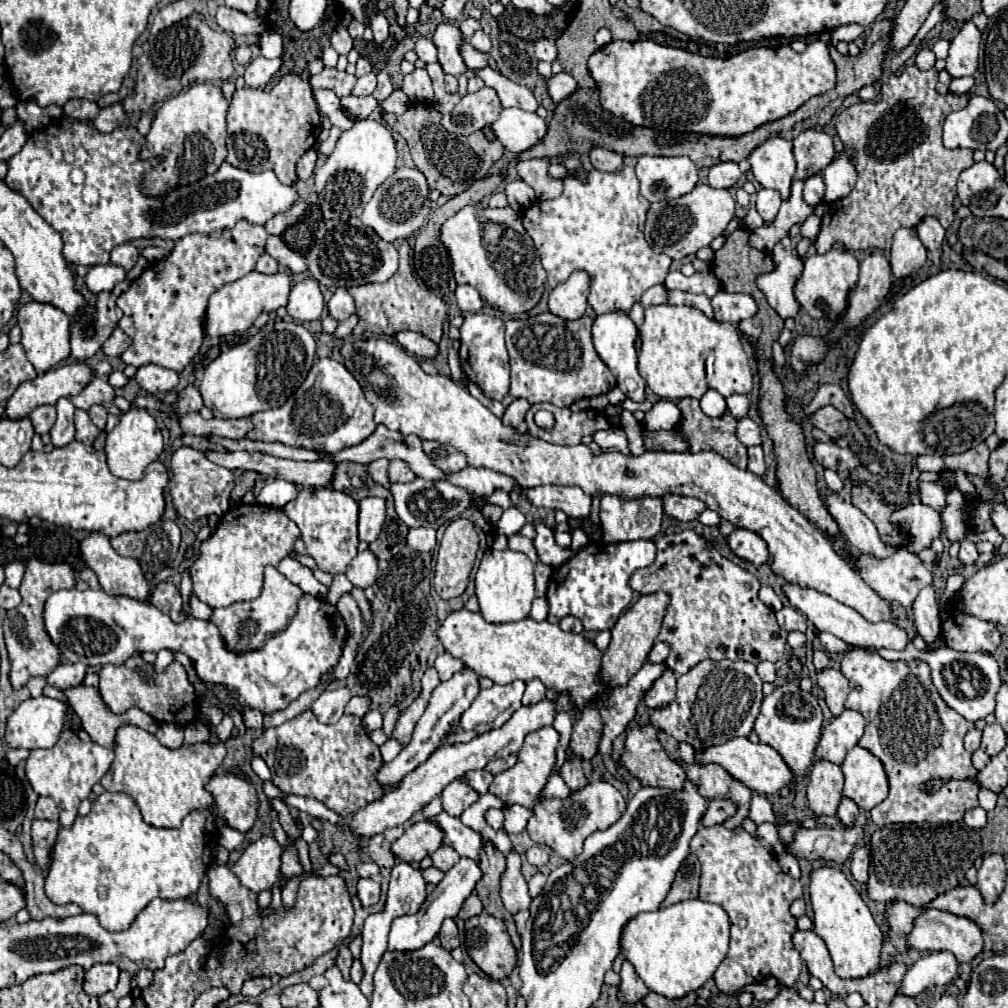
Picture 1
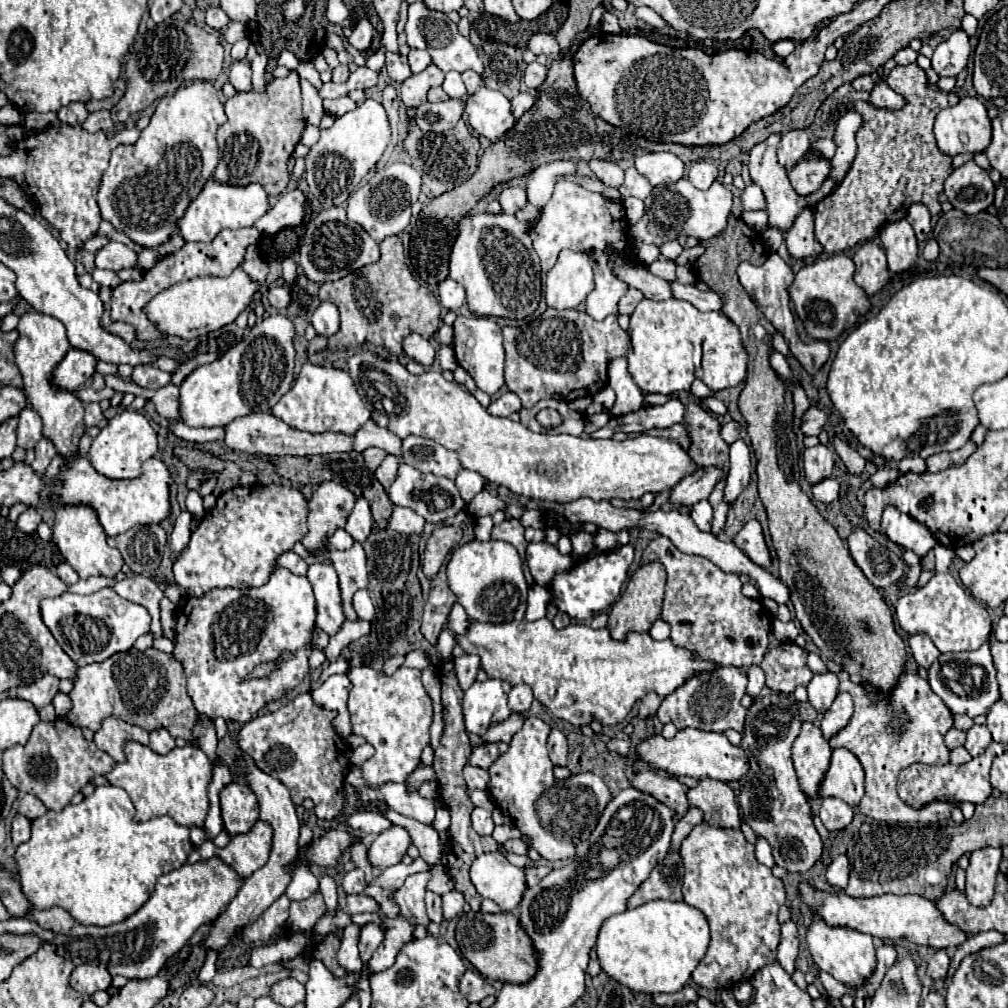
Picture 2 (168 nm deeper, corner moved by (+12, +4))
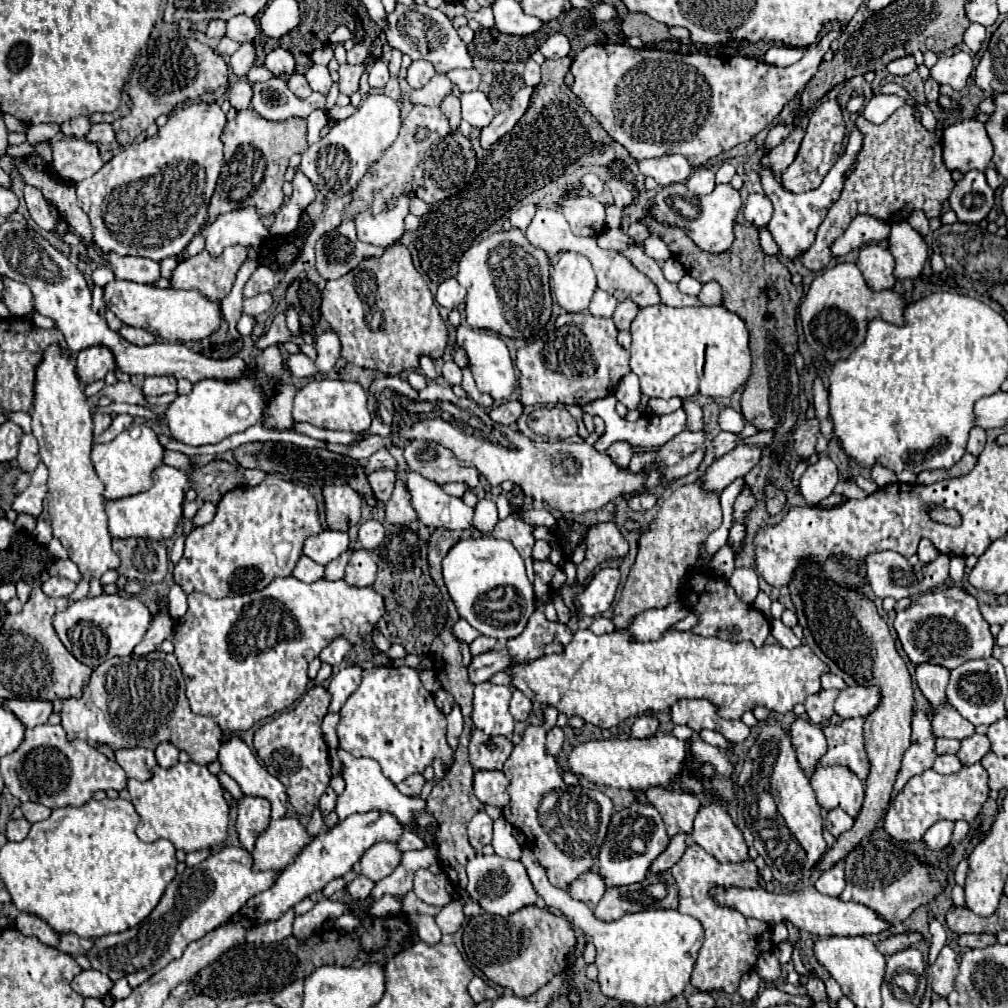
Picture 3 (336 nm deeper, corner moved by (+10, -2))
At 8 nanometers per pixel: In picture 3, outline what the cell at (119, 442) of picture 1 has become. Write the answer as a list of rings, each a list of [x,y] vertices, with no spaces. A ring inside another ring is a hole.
[[[138,422],[122,430],[114,440],[92,446],[92,464],[96,468],[98,478],[106,486],[104,492],[106,500],[116,500],[148,490],[152,486],[150,474],[156,466],[162,464],[162,458],[164,458],[164,446],[160,444],[156,432],[148,424],[138,424]]]

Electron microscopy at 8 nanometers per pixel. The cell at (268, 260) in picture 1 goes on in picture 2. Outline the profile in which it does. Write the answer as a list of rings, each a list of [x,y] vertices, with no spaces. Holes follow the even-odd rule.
[[[256,258],[256,260],[246,260],[246,262],[242,264],[242,270],[244,270],[254,282],[260,282],[260,284],[266,282],[268,264],[266,264],[264,260],[260,260],[260,258]]]

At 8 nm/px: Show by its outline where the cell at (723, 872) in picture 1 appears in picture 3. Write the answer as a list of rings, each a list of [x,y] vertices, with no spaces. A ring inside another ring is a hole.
[[[690,844],[670,872],[676,878],[680,890],[678,910],[700,920],[706,932],[706,940],[698,952],[690,984],[702,992],[736,992],[740,978],[746,972],[754,970],[760,952],[772,950],[772,928],[768,926],[768,922],[744,918],[738,910],[720,906],[716,898],[712,898],[712,890],[720,886],[760,888],[760,872],[754,860],[748,858],[748,862],[716,862],[716,858],[712,858],[712,854],[708,854],[704,848],[700,848],[698,844]]]

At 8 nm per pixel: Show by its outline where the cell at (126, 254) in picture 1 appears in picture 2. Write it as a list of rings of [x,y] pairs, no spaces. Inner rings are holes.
[[[110,240],[96,252],[96,268],[118,272],[122,268],[134,268],[138,262],[138,252],[130,250],[128,246]]]

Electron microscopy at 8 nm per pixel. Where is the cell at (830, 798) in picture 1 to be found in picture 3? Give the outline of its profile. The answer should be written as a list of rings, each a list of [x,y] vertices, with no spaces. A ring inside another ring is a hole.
[[[798,718],[790,728],[790,738],[796,748],[800,768],[810,776],[816,770],[816,766],[820,764],[820,758],[828,750],[822,726],[810,724],[808,720]]]

